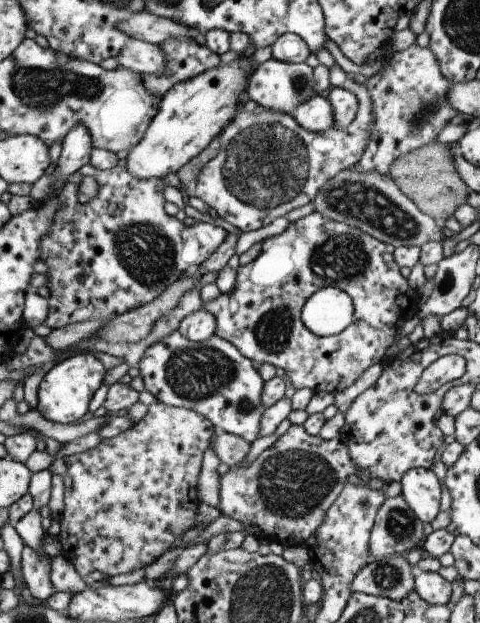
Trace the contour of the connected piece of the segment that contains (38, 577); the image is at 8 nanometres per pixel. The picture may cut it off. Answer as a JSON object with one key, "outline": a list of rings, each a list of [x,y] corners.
{"outline":[[[28,546],[21,549],[20,565],[25,587],[34,599],[41,602],[46,602],[52,593],[57,592],[49,578],[50,560],[48,555],[36,555]]]}

